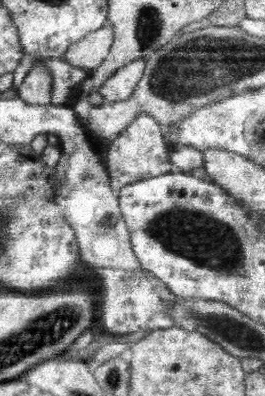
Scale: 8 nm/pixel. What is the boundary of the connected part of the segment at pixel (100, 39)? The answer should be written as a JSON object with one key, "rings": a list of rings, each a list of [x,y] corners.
{"rings":[[[107,24],[101,27],[101,30],[89,33],[80,42],[73,43],[64,54],[63,59],[73,67],[87,71],[97,69],[111,51],[115,34],[111,25]]]}

